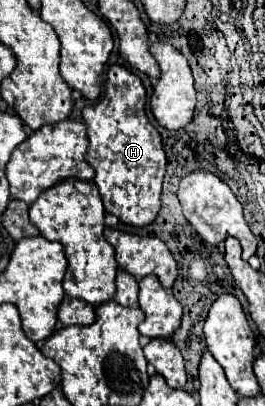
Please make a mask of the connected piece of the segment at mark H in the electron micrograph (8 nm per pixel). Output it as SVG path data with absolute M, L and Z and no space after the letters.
M111 66L105 92L97 104L83 110L87 124L89 152L87 162L95 170L95 184L101 192L105 212L115 214L123 224L147 226L161 208L161 184L165 176L165 150L161 136L145 114L145 88L133 72L123 66Z

